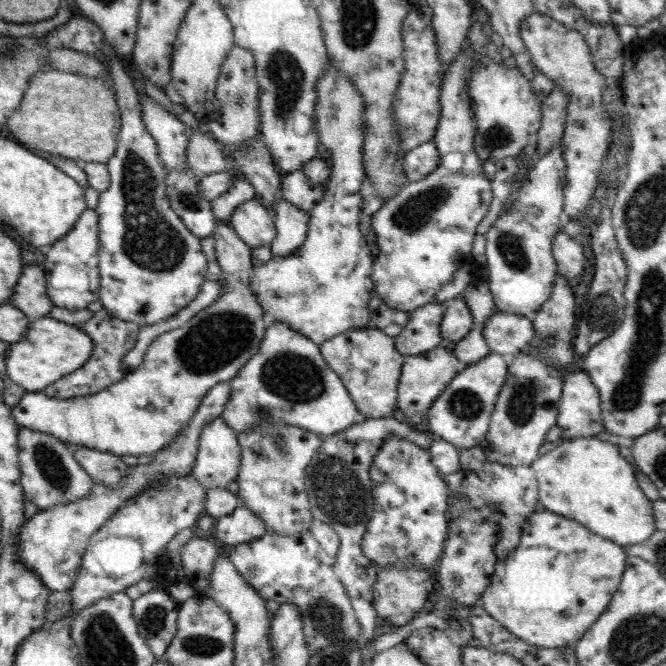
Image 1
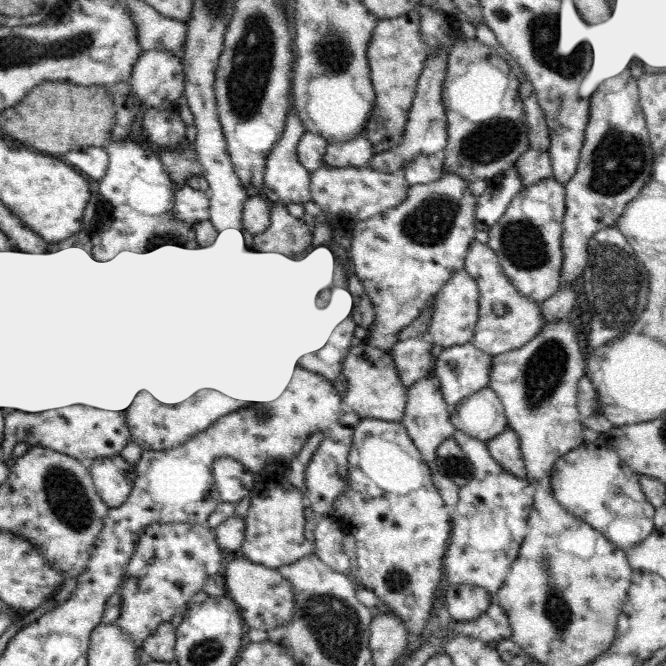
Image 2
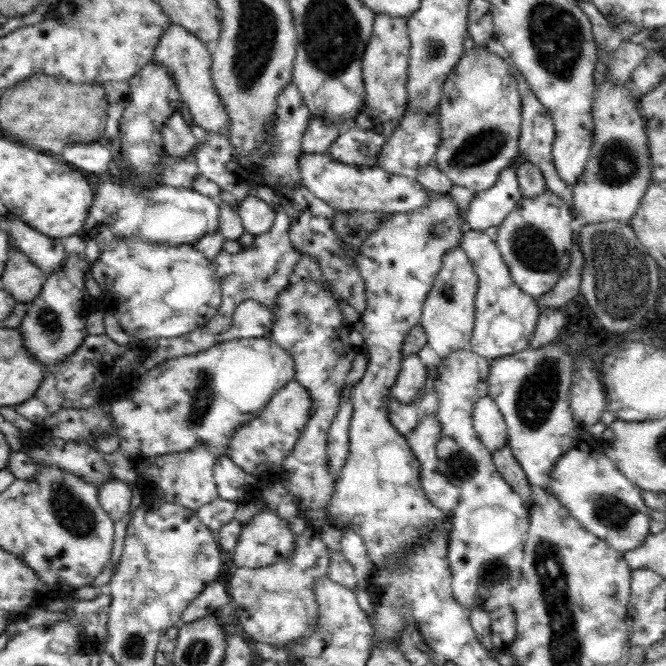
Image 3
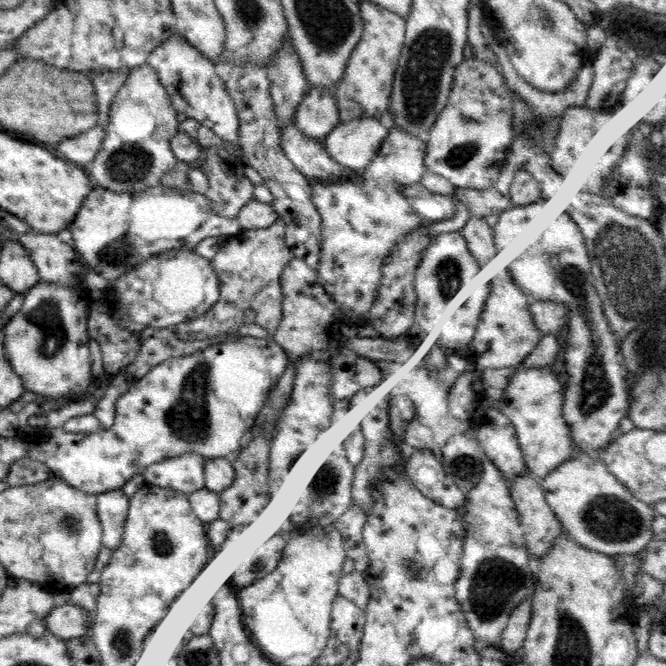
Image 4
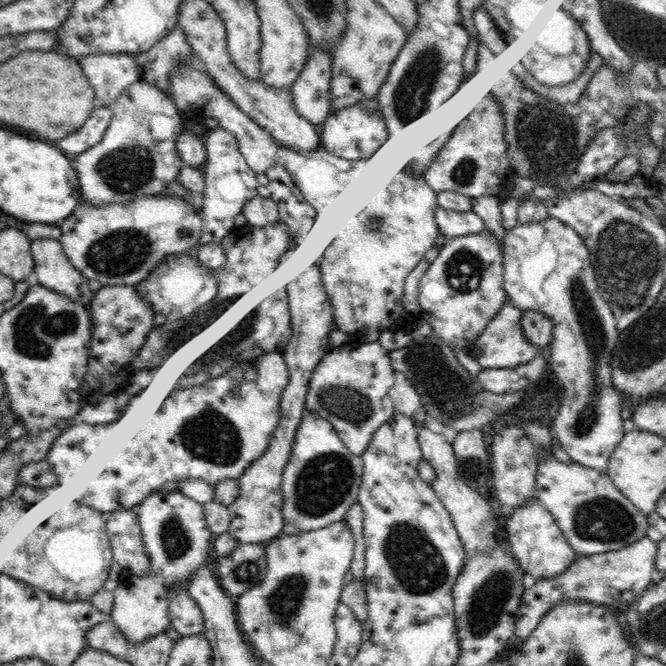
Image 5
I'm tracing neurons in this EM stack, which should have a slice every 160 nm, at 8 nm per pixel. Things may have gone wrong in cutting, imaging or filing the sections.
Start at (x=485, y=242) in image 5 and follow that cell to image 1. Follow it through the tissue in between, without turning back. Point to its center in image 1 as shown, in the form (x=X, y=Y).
(x=457, y=324)

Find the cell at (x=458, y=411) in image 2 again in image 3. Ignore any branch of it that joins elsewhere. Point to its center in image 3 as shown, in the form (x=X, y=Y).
(x=489, y=424)

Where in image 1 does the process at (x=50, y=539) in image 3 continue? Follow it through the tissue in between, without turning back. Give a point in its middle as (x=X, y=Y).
(x=49, y=475)

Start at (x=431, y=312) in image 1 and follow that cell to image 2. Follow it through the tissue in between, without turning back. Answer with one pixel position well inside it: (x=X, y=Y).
(x=413, y=360)

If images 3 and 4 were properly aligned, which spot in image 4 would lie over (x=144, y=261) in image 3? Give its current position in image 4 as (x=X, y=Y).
(x=141, y=258)

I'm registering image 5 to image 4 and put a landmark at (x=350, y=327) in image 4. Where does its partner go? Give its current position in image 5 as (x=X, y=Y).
(x=359, y=336)

